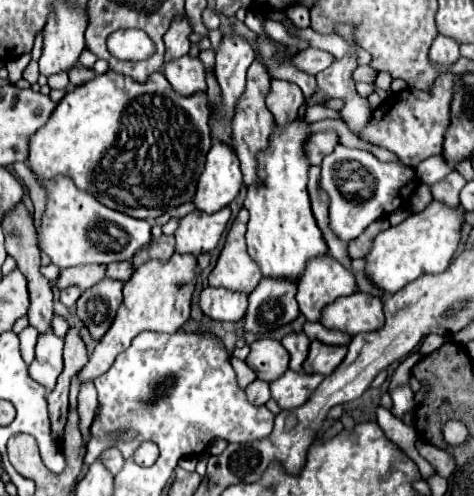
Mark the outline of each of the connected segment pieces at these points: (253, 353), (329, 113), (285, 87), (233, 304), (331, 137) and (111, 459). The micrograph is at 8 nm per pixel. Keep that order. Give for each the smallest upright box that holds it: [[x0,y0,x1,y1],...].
[[246,337,290,383],[306,105,340,123],[266,79,304,125],[200,287,248,321],[306,129,338,165],[100,447,124,475]]

